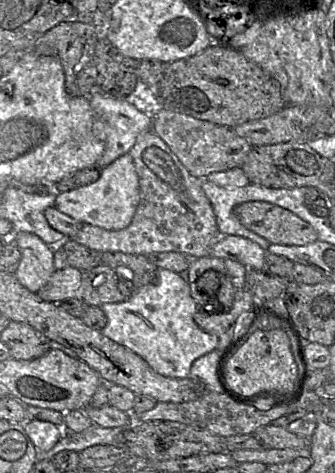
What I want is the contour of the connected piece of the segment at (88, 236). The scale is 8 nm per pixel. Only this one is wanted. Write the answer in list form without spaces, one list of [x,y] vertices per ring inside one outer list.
[[[152,130],[141,133],[128,153],[133,159],[140,187],[140,201],[131,223],[126,228],[116,231],[83,224],[70,239],[100,253],[123,252],[149,255],[155,252],[173,251],[192,258],[211,256],[213,245],[223,233],[218,229],[212,205],[202,189],[202,179],[193,176]]]

